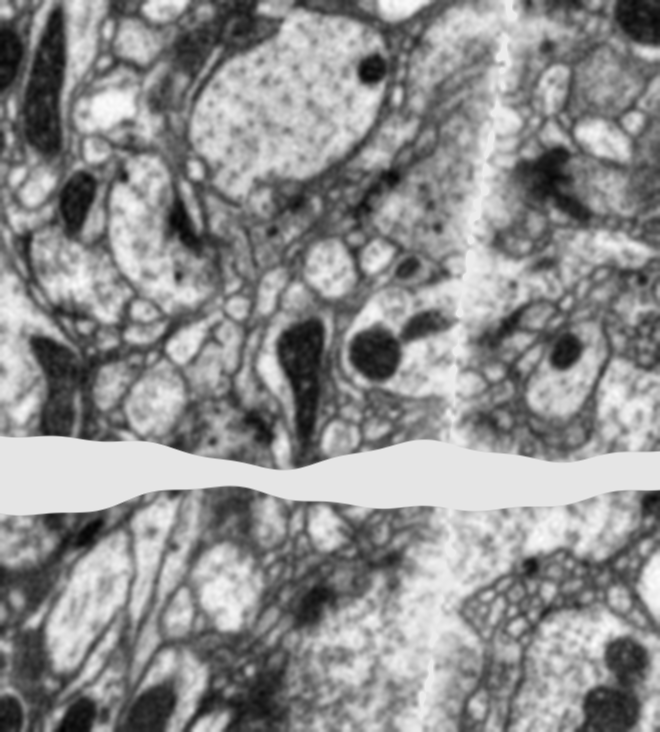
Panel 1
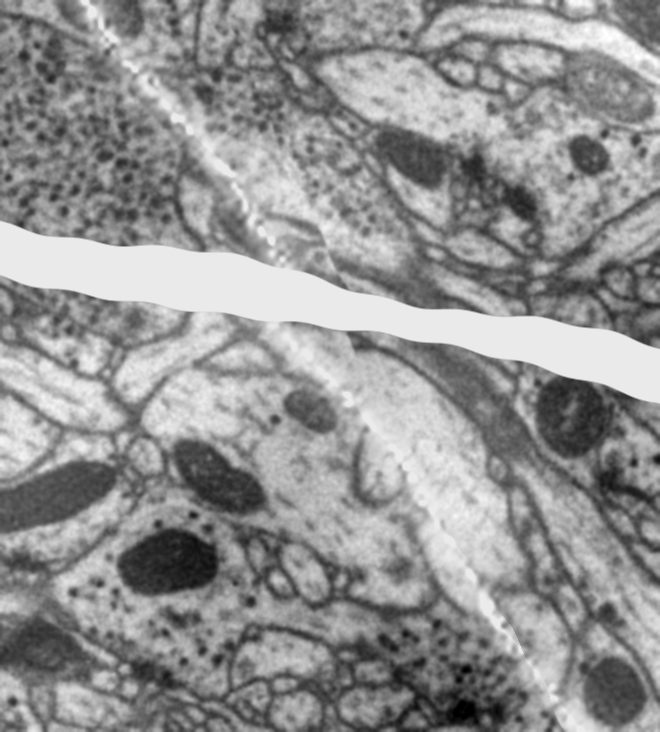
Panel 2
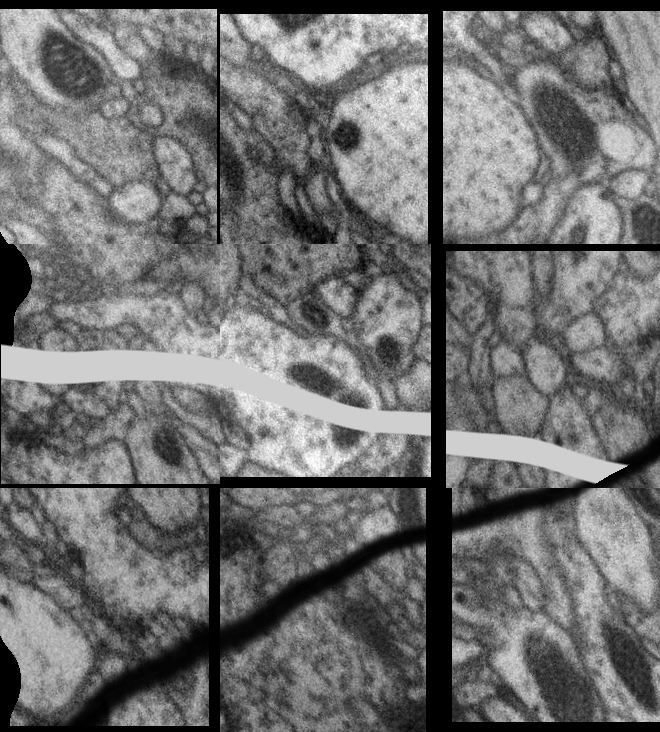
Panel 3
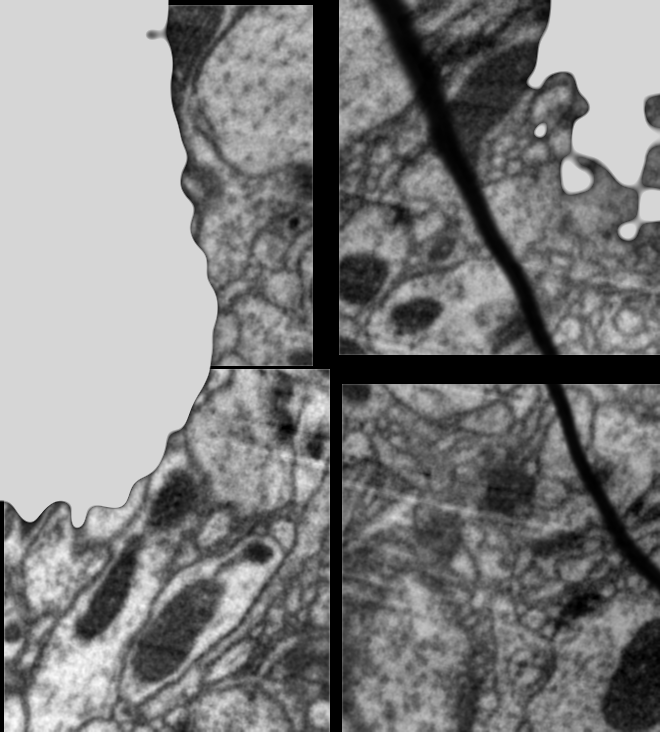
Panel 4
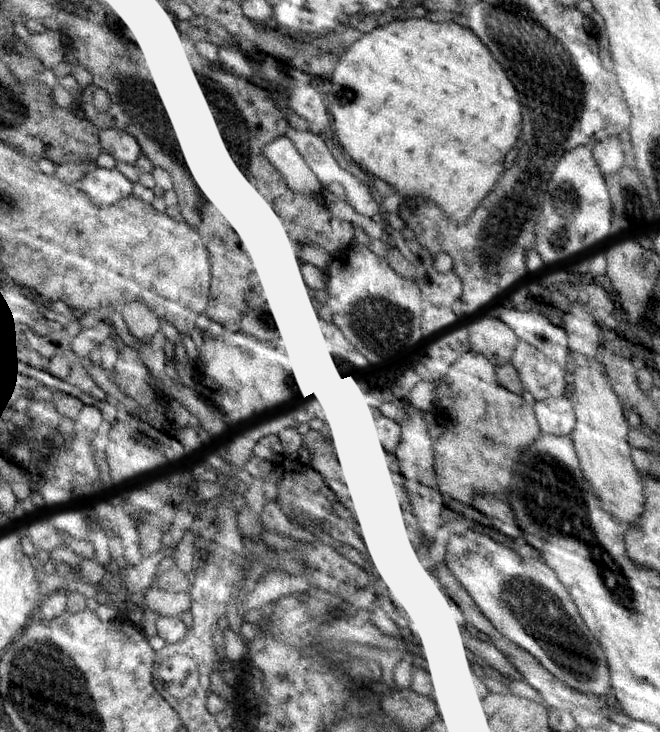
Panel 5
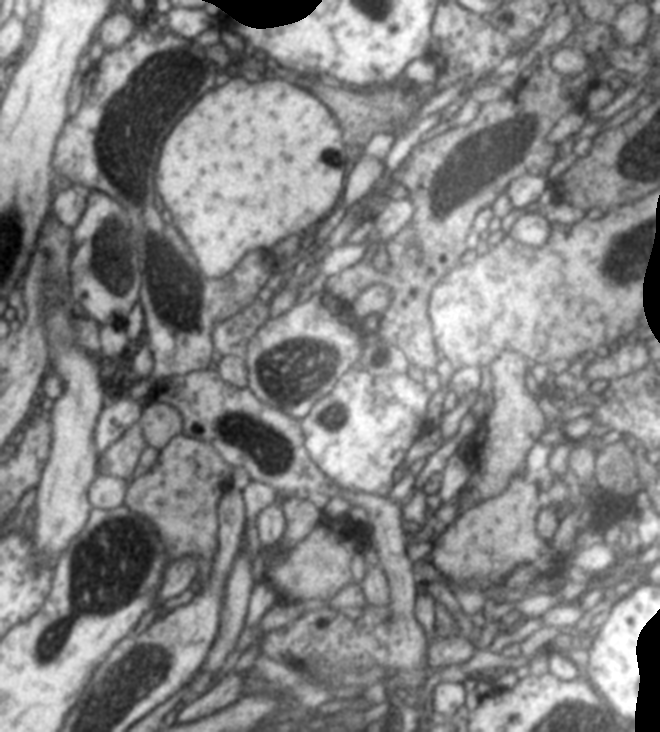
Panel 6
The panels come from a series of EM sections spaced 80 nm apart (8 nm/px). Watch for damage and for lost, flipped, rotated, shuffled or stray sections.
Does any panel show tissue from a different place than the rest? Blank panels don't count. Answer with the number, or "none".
2

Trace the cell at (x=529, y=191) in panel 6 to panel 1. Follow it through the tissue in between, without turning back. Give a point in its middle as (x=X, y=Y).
(x=550, y=98)

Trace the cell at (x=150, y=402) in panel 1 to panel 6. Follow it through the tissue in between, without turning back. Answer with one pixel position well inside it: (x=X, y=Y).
(x=119, y=460)

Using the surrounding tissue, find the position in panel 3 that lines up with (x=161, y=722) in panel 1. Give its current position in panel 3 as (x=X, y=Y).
(x=563, y=707)

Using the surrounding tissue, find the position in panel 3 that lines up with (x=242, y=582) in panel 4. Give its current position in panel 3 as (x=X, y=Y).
(x=484, y=631)

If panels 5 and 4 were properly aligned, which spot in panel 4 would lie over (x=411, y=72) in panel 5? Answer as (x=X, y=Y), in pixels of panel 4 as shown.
(x=350, y=23)

